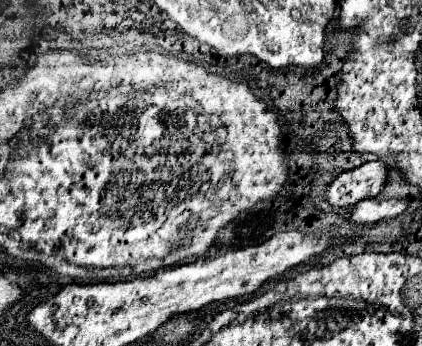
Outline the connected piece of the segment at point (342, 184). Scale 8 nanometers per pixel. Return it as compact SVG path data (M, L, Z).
M370 161L358 169L340 173L326 193L334 207L352 207L362 199L374 199L386 183L386 167L380 161Z

